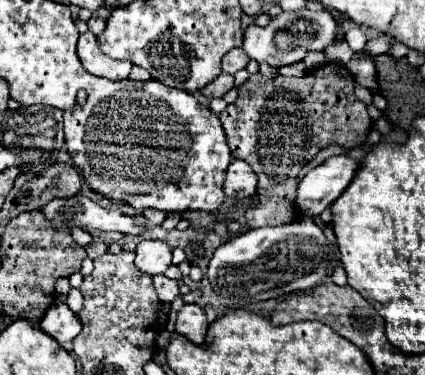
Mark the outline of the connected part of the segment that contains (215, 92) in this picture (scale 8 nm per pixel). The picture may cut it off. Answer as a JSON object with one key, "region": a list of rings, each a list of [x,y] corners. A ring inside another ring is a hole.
{"region":[[[220,74],[214,82],[204,86],[200,92],[210,98],[222,98],[230,88],[234,88],[234,76],[232,74]]]}

